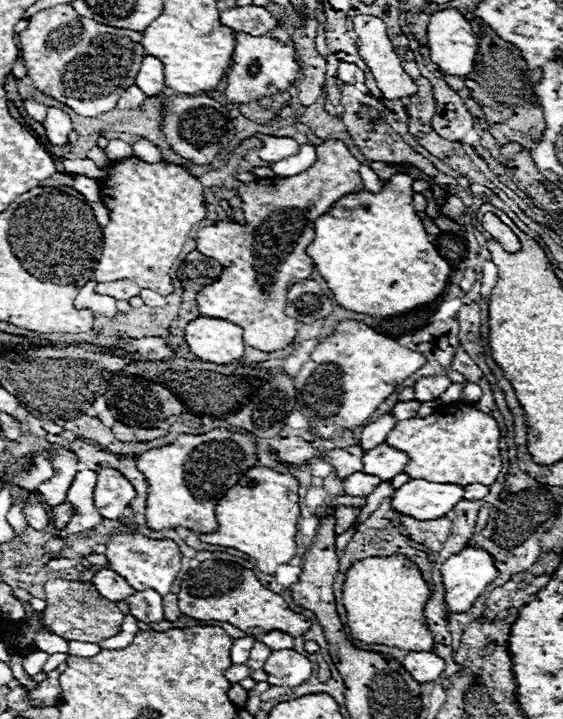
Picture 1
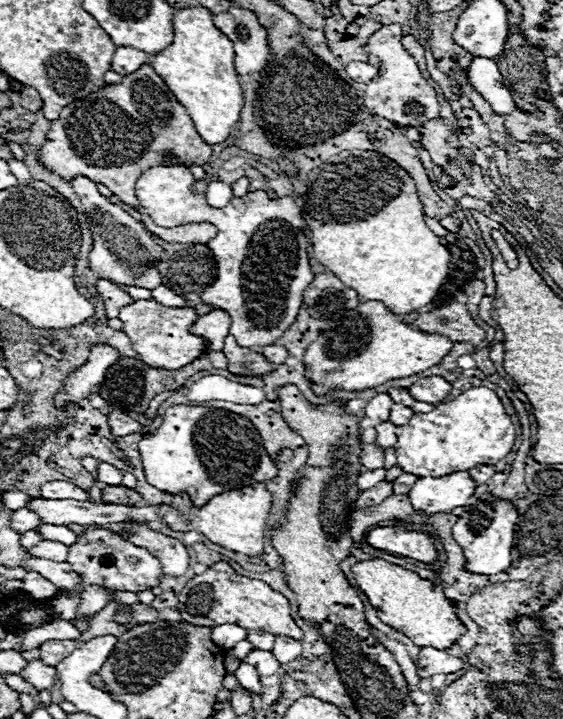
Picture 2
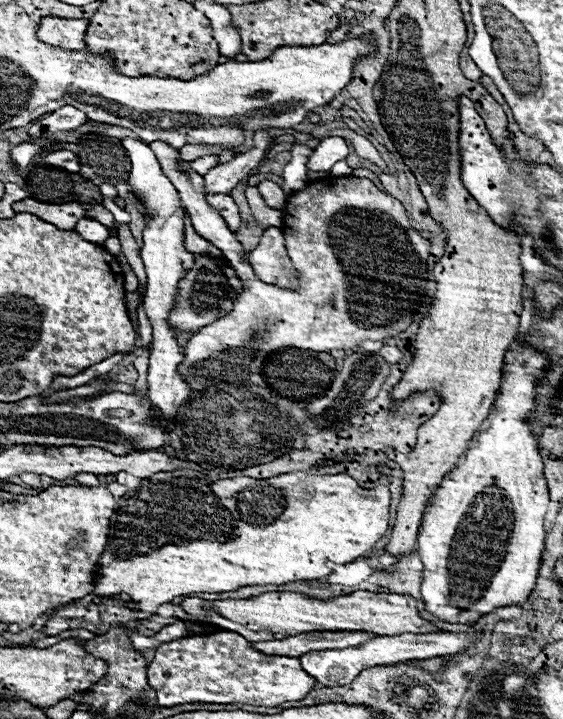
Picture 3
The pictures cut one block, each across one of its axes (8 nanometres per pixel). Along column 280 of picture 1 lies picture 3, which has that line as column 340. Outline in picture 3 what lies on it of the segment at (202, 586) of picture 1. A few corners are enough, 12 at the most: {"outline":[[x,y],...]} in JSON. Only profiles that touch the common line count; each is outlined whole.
{"outline":[[266,592],[212,608],[282,634],[436,632],[400,594]]}

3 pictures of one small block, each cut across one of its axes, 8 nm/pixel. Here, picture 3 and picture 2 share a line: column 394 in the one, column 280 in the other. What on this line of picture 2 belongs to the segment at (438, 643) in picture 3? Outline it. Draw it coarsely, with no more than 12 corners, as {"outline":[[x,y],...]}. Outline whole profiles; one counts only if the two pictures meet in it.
{"outline":[[276,636],[272,654],[280,664],[300,656],[302,644],[288,636]]}

